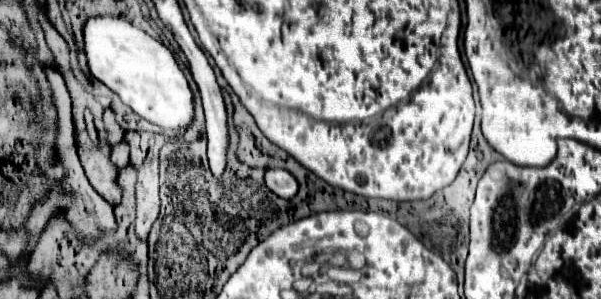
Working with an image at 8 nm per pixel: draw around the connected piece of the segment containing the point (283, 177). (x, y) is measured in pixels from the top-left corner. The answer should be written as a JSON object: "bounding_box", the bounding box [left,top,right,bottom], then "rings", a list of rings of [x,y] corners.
{"bounding_box":[264,168,298,198],"rings":[[[268,168],[264,172],[264,182],[280,198],[292,198],[298,192],[298,182],[294,180],[294,176],[288,170]]]}

